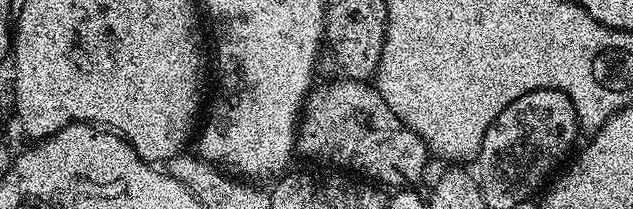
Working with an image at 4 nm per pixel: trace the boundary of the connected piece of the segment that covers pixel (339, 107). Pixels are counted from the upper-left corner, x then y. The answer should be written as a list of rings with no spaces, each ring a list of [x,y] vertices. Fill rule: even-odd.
[[[340,80],[318,84],[305,98],[297,126],[296,152],[313,161],[338,165],[341,168],[338,170],[376,179],[382,186],[416,186],[416,181],[424,175],[431,162],[424,139],[399,120],[395,111],[383,103],[383,95],[379,95],[369,81]]]

